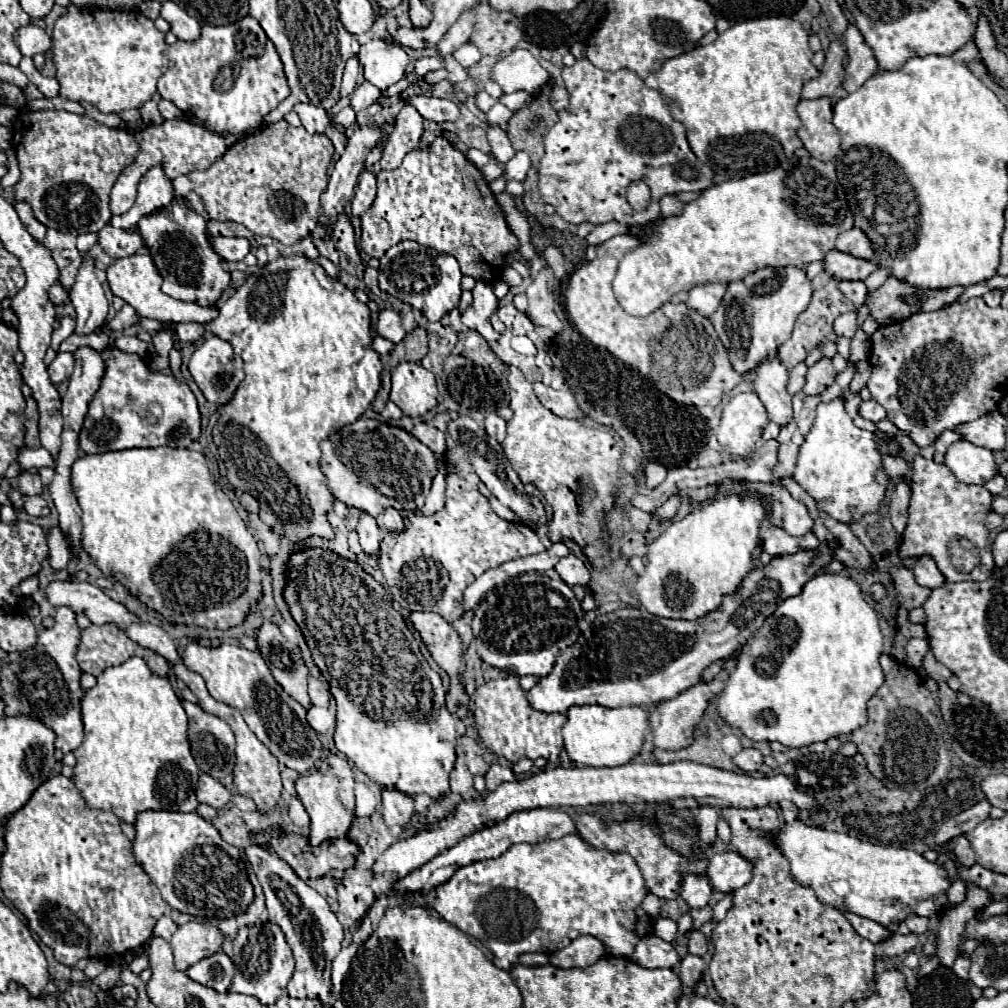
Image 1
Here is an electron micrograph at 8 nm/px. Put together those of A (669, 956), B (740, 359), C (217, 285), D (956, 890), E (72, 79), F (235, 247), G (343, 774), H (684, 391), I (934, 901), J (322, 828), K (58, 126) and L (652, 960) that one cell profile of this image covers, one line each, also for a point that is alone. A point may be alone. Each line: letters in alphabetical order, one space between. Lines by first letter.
A L
B
C
D
E
F
G J
H
I
K

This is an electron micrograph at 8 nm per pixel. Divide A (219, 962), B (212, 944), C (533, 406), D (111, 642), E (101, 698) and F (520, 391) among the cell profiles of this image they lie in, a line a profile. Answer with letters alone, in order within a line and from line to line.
A
B
C F
D
E

